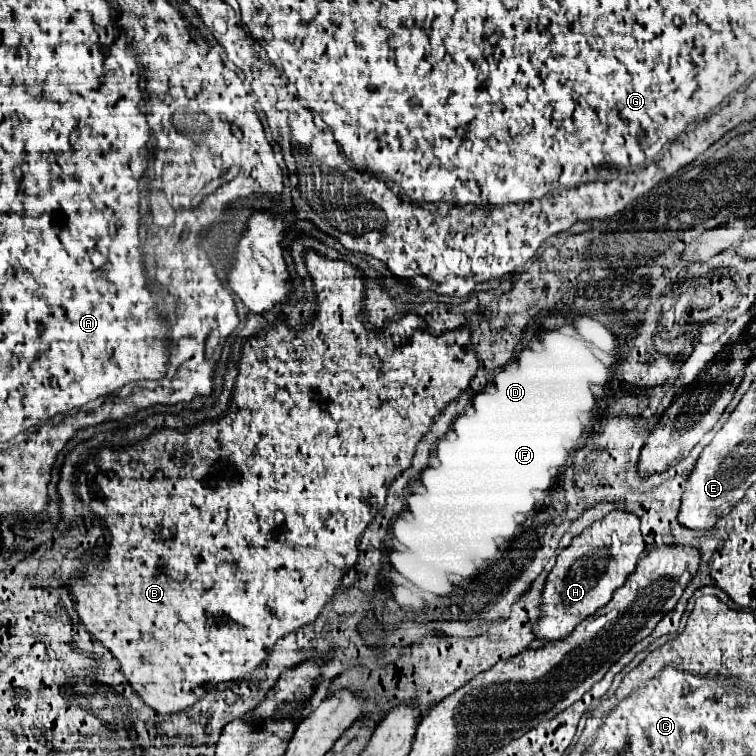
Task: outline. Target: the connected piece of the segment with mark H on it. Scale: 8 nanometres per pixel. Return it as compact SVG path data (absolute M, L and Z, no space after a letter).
M611 511L607 517L595 521L579 537L575 537L571 545L557 555L557 563L547 577L541 617L535 625L537 639L559 641L559 637L567 637L567 633L571 633L579 621L607 605L613 591L619 589L635 571L643 549L645 541L639 529L639 519L623 511Z

